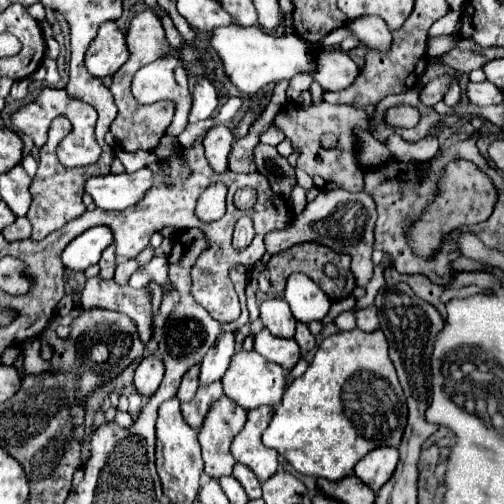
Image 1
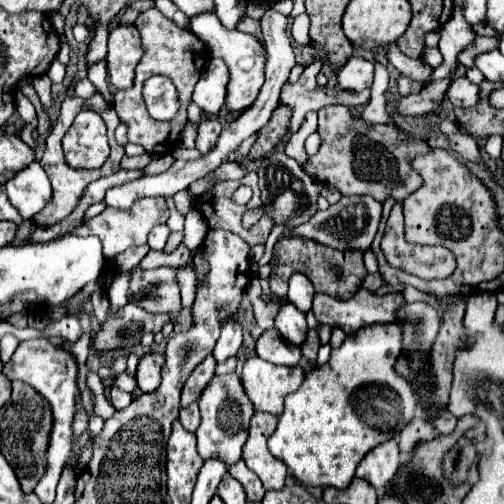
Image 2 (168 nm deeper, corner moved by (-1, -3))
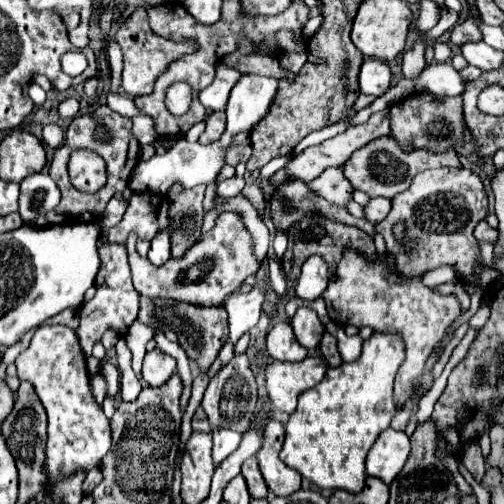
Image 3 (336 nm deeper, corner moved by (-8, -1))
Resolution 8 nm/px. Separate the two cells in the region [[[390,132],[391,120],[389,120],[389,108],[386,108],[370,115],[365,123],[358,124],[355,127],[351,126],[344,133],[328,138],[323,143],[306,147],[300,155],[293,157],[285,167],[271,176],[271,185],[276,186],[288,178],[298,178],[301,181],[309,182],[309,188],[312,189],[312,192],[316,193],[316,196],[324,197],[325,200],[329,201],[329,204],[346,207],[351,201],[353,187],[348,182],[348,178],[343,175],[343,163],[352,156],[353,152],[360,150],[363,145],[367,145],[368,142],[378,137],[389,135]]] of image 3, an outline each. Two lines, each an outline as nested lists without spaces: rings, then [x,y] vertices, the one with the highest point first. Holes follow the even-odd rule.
[[[389,108],[383,109],[377,113],[370,115],[369,119],[362,124],[355,127],[351,126],[344,133],[339,133],[335,137],[328,138],[323,143],[314,145],[313,147],[306,147],[300,155],[293,157],[285,167],[276,171],[270,178],[272,186],[282,183],[288,178],[298,178],[301,181],[312,182],[313,179],[320,176],[328,167],[339,166],[352,156],[353,152],[360,150],[363,145],[384,135],[389,135],[391,132],[391,120],[389,120]]]
[[[339,166],[328,167],[320,176],[309,182],[309,188],[316,196],[324,197],[329,204],[336,204],[337,207],[346,207],[353,192],[352,184]]]

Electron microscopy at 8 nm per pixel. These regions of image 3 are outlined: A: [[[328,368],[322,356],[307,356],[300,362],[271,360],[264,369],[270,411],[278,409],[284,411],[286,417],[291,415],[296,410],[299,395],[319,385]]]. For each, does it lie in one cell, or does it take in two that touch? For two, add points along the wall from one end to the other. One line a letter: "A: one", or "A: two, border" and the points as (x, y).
A: one

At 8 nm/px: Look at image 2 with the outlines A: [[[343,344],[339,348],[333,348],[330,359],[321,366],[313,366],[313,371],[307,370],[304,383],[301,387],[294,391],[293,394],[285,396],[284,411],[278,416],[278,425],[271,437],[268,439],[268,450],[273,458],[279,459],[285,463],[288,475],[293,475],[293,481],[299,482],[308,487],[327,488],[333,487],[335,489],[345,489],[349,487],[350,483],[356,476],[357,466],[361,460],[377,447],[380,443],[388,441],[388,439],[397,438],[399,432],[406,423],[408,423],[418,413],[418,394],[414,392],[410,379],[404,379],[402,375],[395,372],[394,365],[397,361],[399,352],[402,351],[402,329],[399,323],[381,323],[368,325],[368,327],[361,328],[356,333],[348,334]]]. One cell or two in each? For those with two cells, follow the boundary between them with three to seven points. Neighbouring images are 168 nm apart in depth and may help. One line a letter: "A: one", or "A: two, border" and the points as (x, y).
A: one

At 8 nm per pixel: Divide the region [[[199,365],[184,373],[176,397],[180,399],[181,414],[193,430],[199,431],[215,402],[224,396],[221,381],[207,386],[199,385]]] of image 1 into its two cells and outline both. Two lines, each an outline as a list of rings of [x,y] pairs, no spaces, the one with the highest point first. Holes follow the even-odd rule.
[[[194,365],[184,373],[180,382],[176,397],[180,399],[180,403],[188,402],[194,398],[199,388],[199,365]]]
[[[221,381],[207,386],[199,386],[192,400],[181,403],[181,414],[187,424],[193,430],[199,431],[203,427],[204,420],[214,407],[215,402],[224,396]]]

